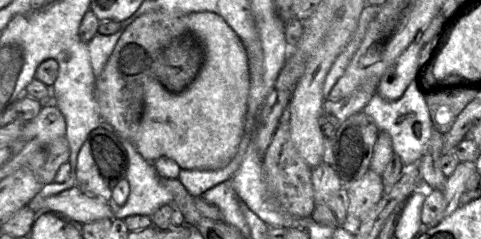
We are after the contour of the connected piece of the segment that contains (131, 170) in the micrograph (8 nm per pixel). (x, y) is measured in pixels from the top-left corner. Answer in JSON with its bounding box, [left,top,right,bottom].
[114,138,173,220]

